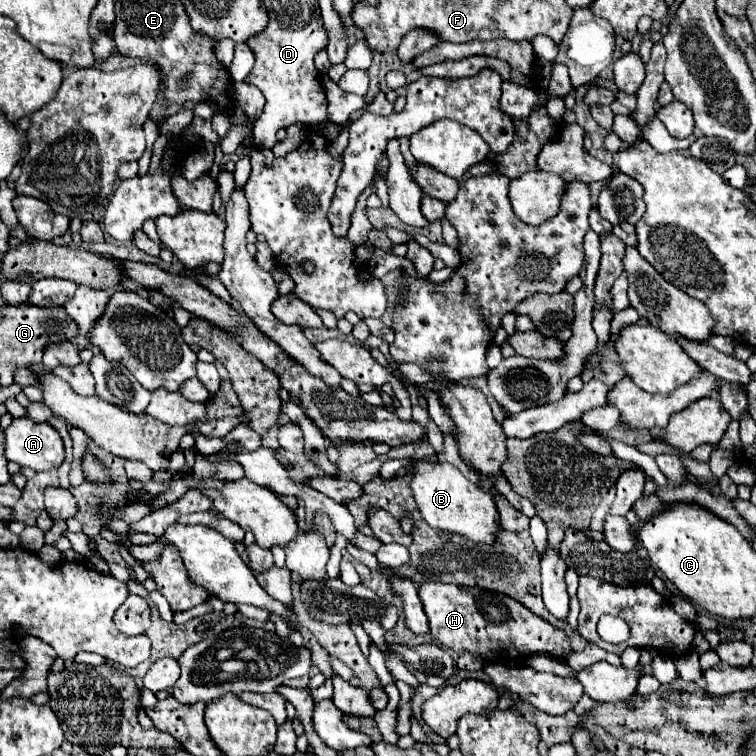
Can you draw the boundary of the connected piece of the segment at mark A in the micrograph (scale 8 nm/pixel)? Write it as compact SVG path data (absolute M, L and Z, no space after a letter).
M28 416L14 418L6 428L6 458L18 466L44 472L64 462L64 444L48 422L38 424Z

